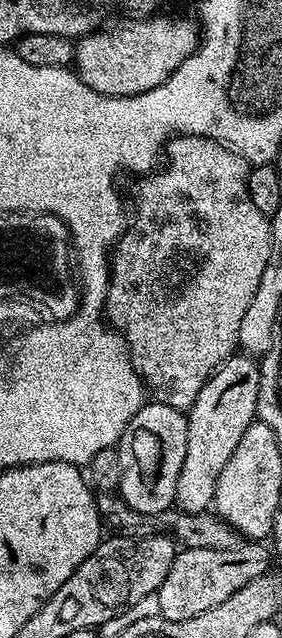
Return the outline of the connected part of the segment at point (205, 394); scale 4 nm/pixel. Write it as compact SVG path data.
M235 354L214 371L204 390L196 394L196 402L186 416L184 466L180 466L174 487L174 503L181 511L191 514L211 511L220 470L228 466L236 442L240 442L244 430L256 419L261 373L255 357Z

